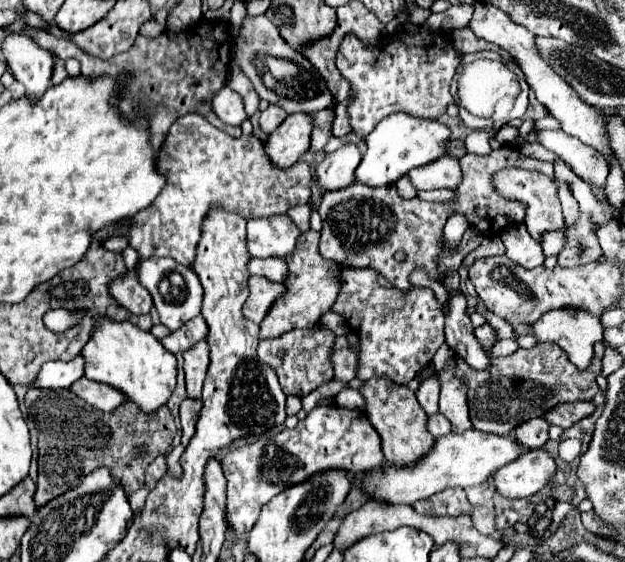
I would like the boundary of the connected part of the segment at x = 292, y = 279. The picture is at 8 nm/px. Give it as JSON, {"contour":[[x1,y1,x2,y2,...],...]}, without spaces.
{"contour":[[307,231,299,239,297,253,293,253,293,255,289,255,289,259,285,259,289,265,289,275,285,279,287,293,285,293,285,299,279,299,273,305,273,311,269,311,269,315,261,321,261,325,259,325,261,339,267,339,267,337,273,339,273,337,279,337,297,327,313,327,335,305,337,295,341,291,341,277,339,277,341,269,335,261,321,259,317,245,319,245,319,233]]}

